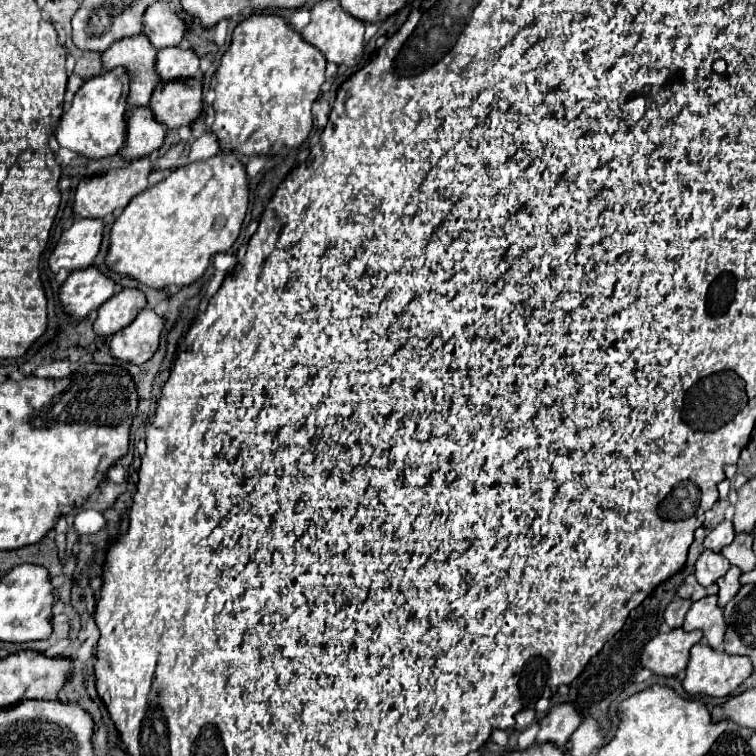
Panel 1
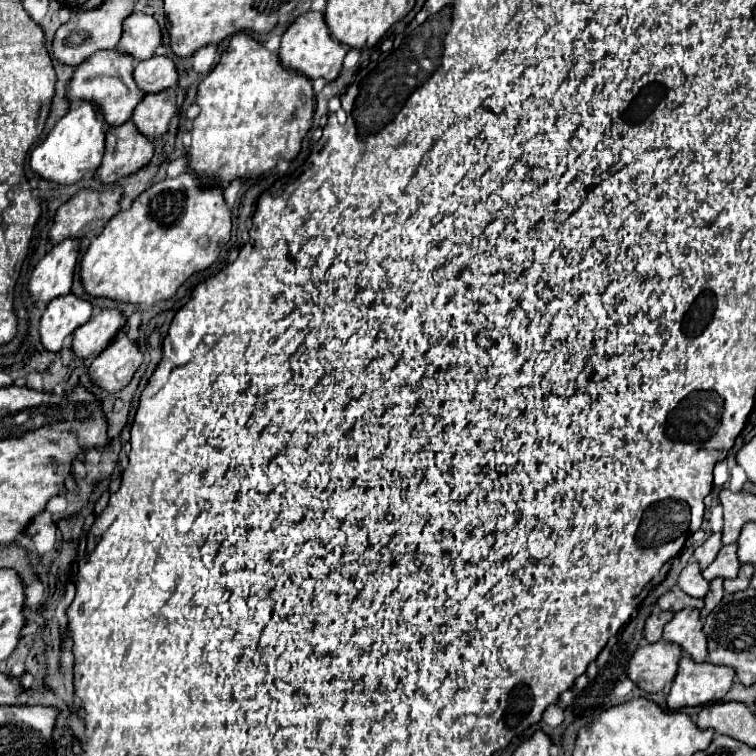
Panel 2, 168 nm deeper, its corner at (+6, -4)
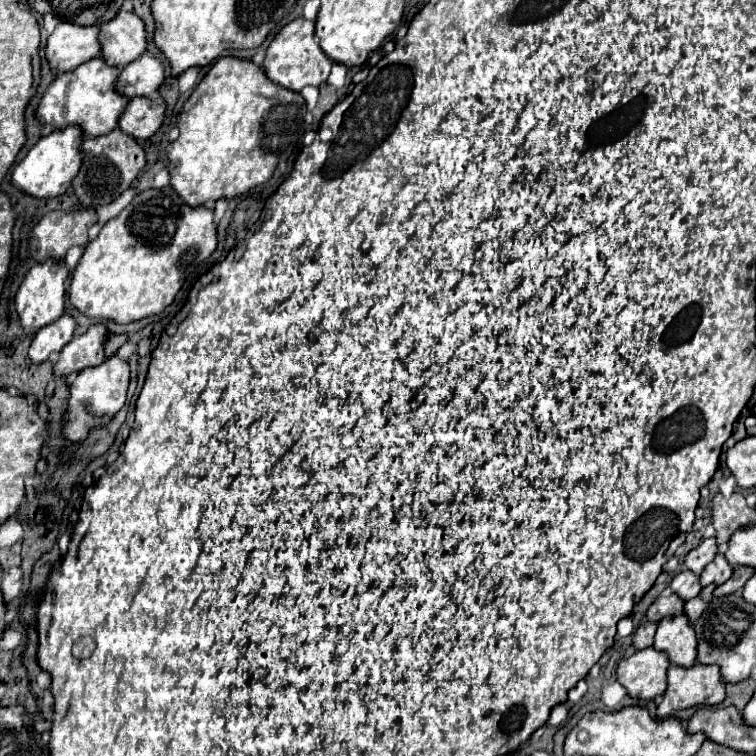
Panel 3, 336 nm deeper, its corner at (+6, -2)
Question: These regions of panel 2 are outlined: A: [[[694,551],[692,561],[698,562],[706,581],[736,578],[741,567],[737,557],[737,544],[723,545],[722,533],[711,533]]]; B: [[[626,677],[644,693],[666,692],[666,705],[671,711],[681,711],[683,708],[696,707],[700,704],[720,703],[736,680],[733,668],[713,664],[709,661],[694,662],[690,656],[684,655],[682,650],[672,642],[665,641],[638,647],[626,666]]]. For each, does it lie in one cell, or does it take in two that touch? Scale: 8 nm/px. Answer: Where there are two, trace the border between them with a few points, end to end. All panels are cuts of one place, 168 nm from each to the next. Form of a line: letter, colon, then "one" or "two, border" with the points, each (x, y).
A: two, border (723, 545), (708, 566), (701, 570)
B: two, border (683, 654), (677, 662), (676, 673), (666, 692)

